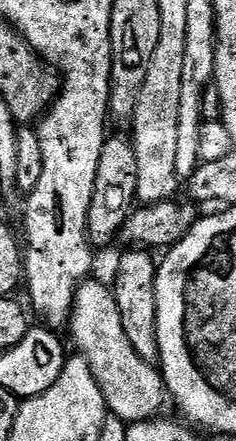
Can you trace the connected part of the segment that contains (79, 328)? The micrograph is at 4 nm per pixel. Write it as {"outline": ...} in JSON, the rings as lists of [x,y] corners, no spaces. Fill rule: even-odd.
{"outline":[[[84,280],[75,291],[75,303],[71,305],[69,331],[78,353],[86,360],[96,378],[107,409],[120,421],[130,424],[154,419],[155,414],[169,402],[167,383],[154,365],[147,363],[133,350],[125,336],[114,293],[99,282]]]}

